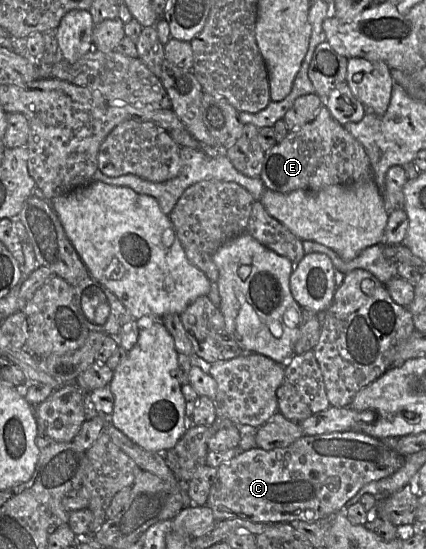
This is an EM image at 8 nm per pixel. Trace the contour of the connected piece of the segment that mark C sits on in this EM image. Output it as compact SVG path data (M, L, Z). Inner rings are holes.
M362 432L305 435L285 448L263 450L254 447L221 464L217 467L218 477L211 487L206 506L218 521L245 519L275 525L331 520L334 515L344 511L363 486L390 477L402 466L404 460L404 456L385 445L382 440Z

